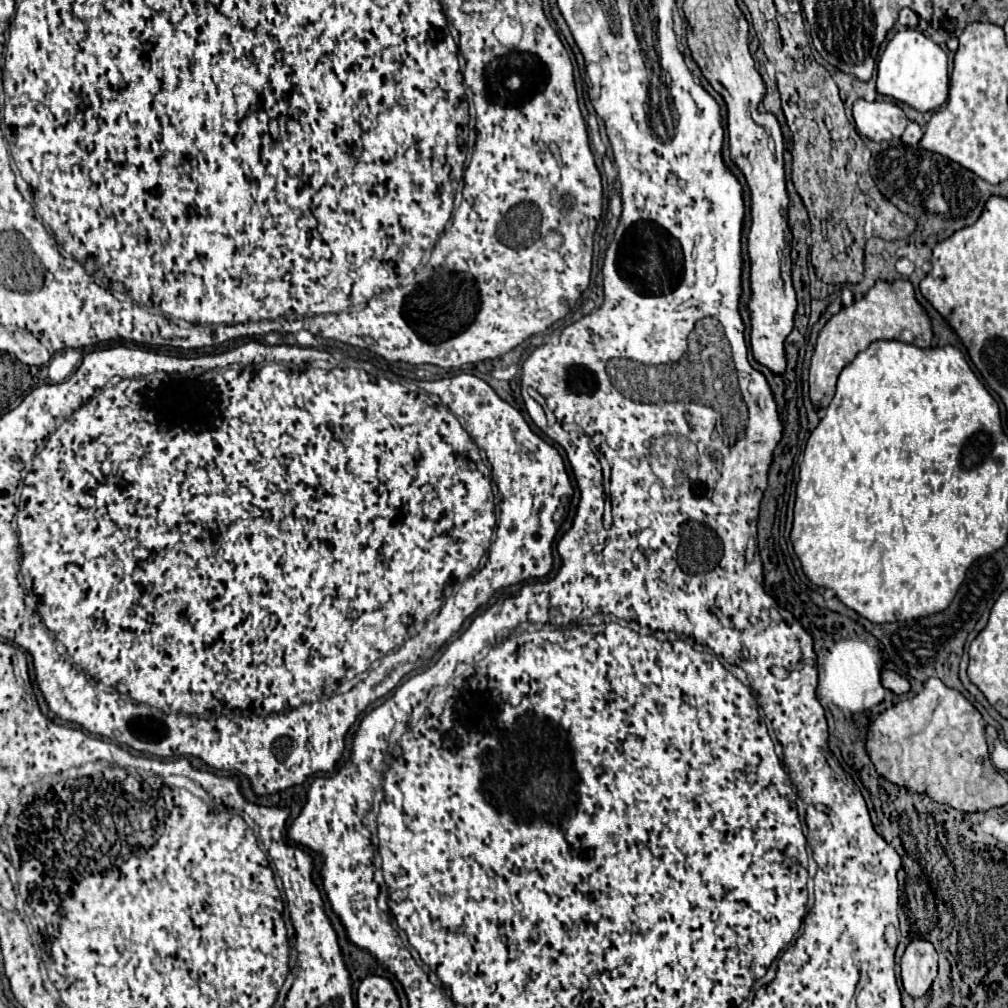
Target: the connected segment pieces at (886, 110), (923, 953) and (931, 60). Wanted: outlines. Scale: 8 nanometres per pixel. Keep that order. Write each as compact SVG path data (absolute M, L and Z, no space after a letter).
M858 99L852 107L856 129L872 141L898 139L908 123L904 111L892 101L866 101Z
M920 939L912 941L906 947L900 967L902 967L904 991L914 999L924 997L936 977L938 953L928 941L920 941Z
M902 29L890 39L880 57L876 89L880 95L902 101L920 113L936 111L948 99L948 57L928 35L918 29Z

